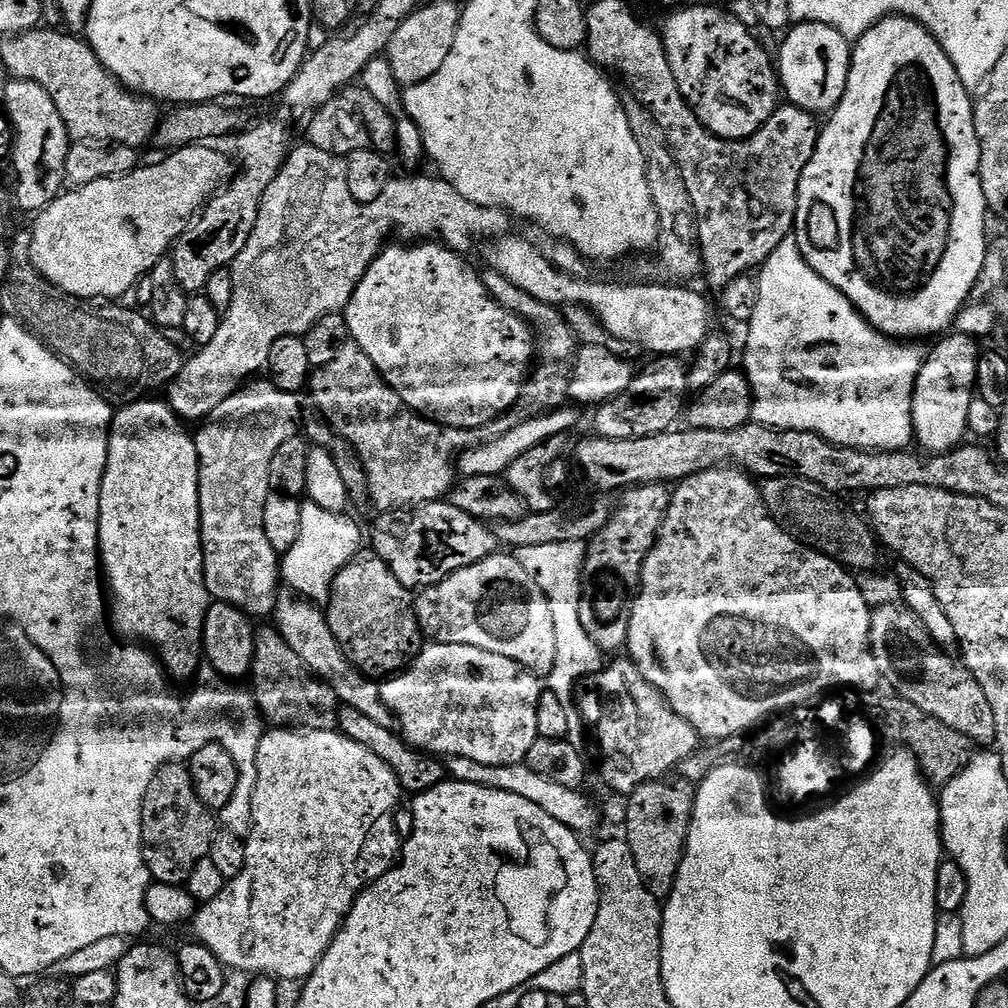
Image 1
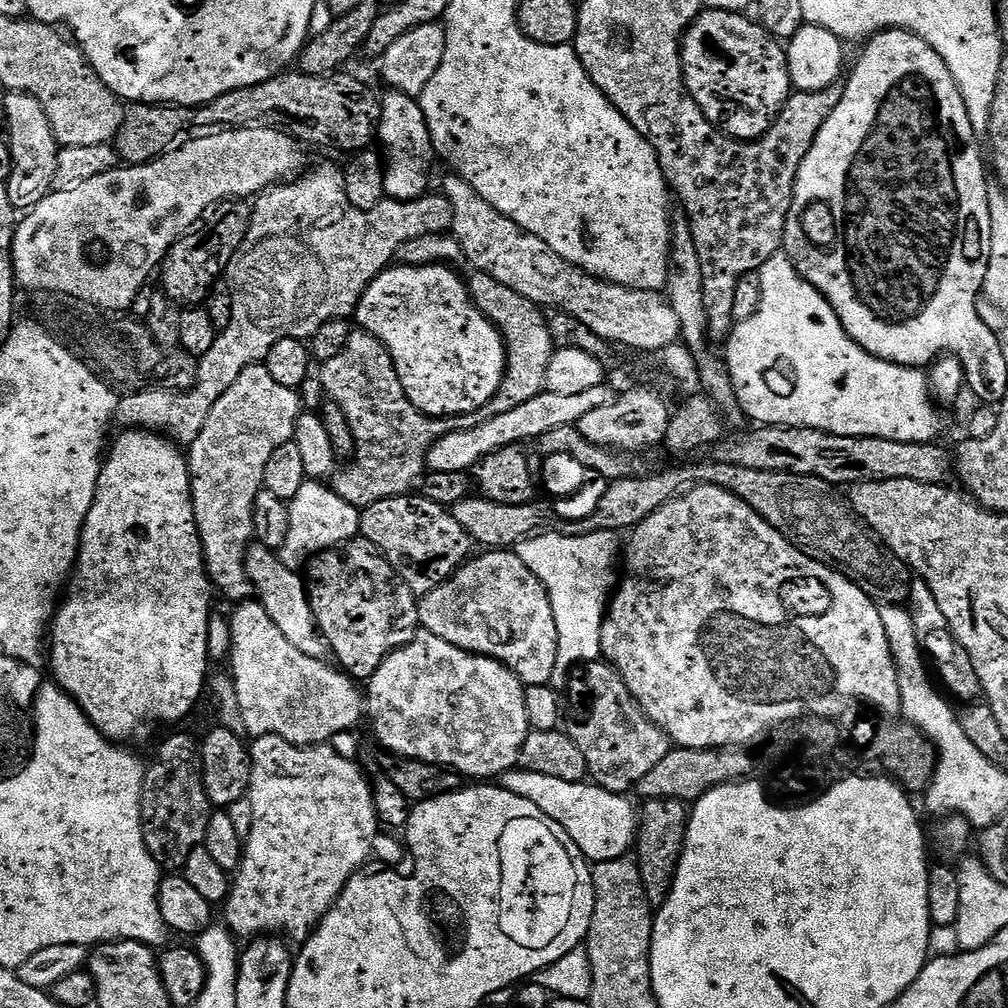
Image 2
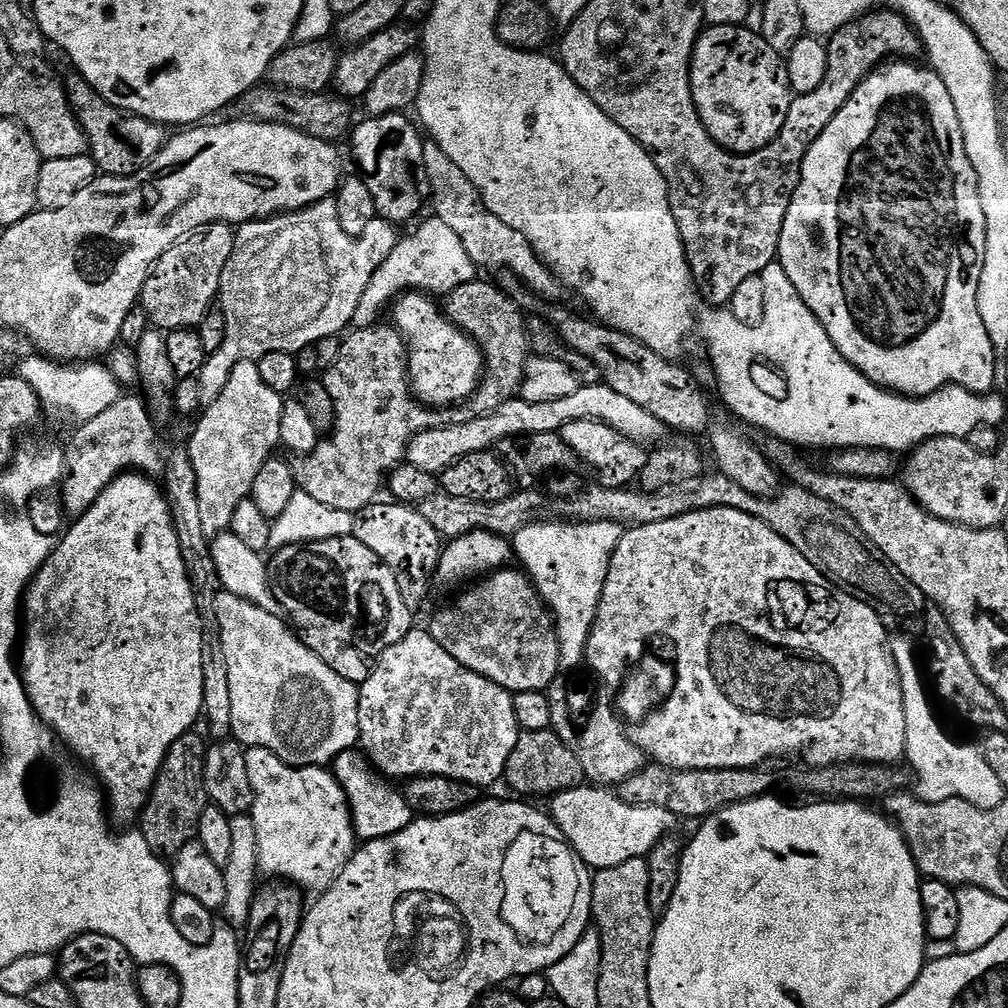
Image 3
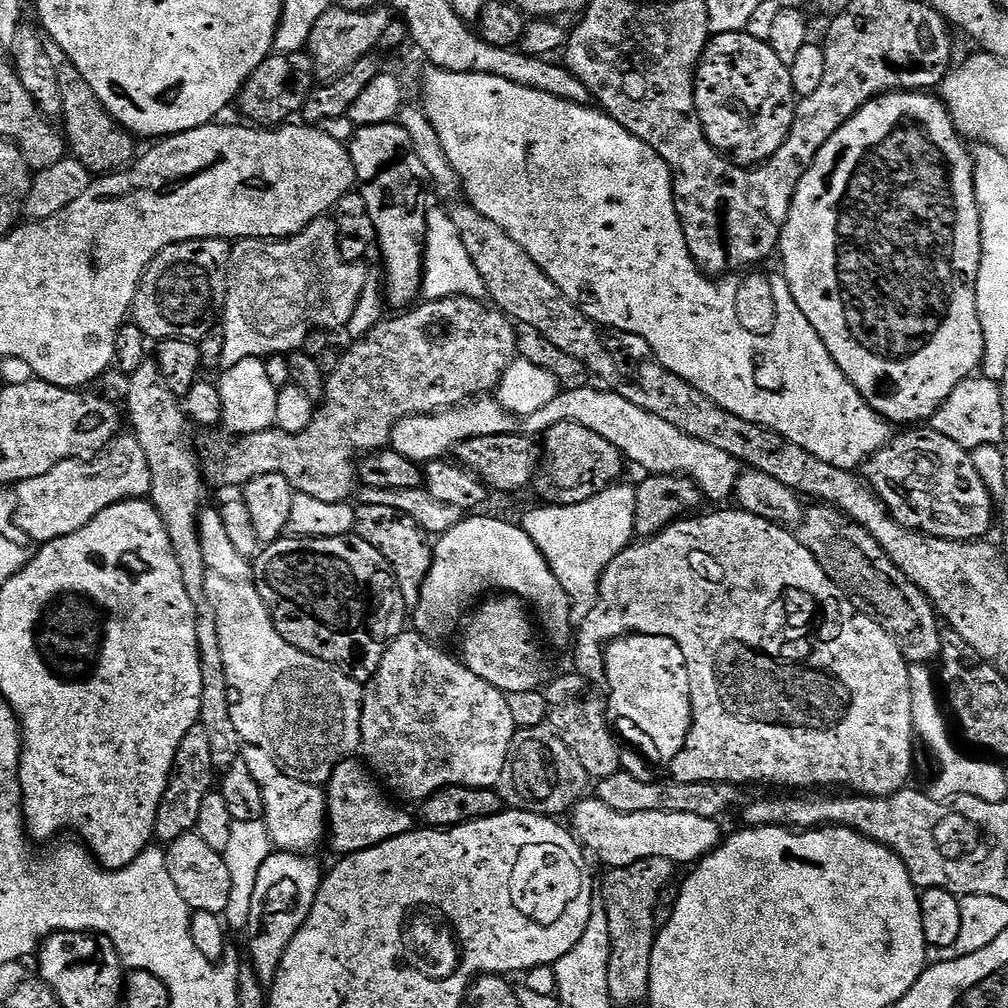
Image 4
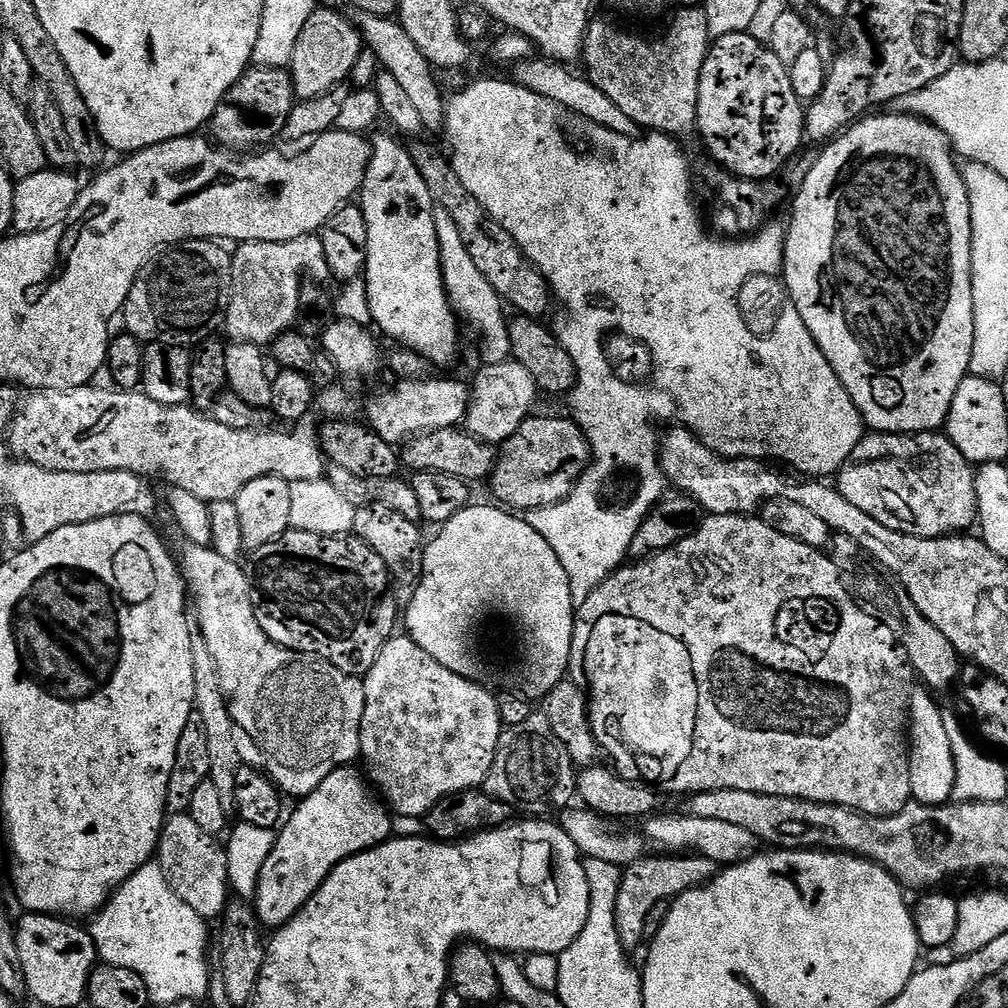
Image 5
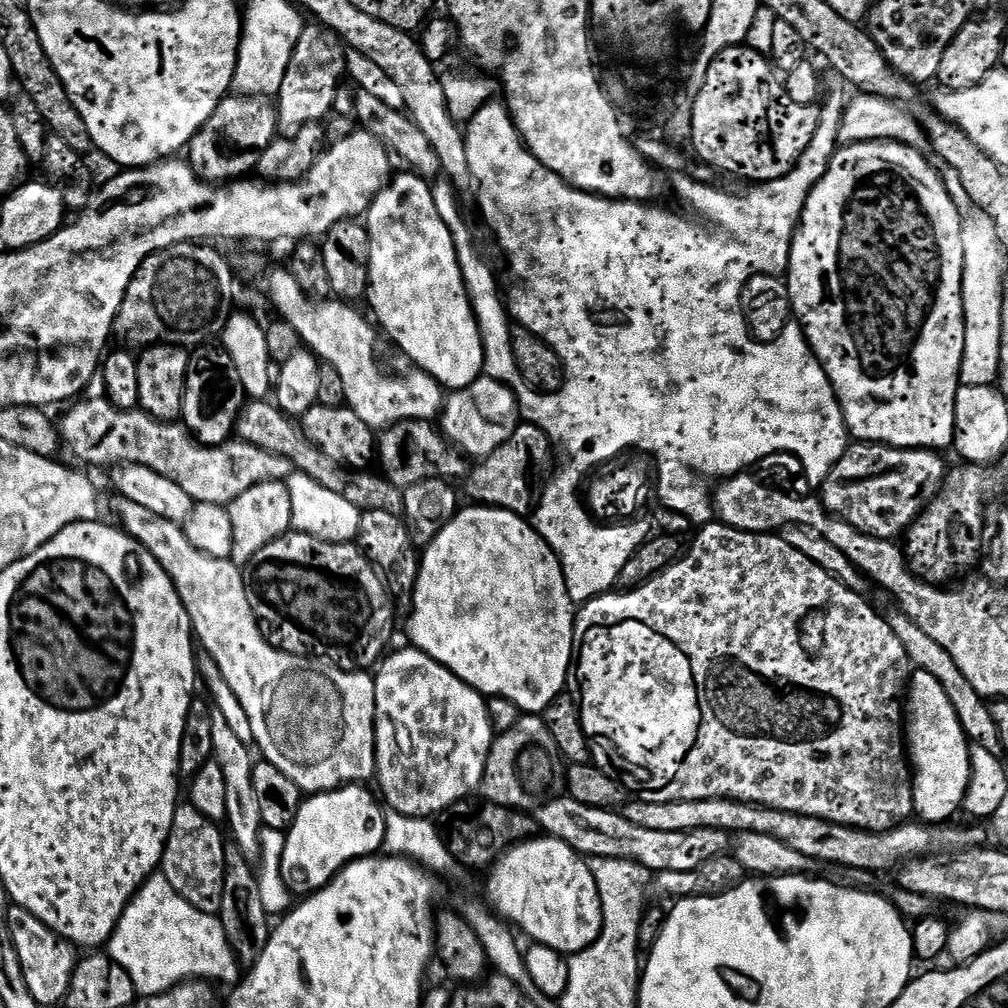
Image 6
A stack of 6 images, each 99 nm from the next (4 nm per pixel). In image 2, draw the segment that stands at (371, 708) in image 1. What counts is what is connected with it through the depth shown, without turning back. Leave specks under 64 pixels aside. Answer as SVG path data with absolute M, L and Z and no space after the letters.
M258 542L249 545L244 566L259 603L264 605L266 614L274 618L274 626L278 626L282 635L297 650L302 650L302 654L310 654L310 658L327 661L330 649L324 637L320 635L319 626L316 625L314 610L308 601L305 577L297 569L285 566L273 549L262 547Z

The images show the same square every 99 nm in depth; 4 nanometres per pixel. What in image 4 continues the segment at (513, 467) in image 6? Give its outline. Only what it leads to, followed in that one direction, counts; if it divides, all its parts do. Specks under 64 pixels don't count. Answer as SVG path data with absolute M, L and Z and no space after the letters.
M558 422L542 436L542 463L536 473L534 489L548 506L581 504L617 483L626 469L624 455L606 442L602 434L594 434L578 422Z

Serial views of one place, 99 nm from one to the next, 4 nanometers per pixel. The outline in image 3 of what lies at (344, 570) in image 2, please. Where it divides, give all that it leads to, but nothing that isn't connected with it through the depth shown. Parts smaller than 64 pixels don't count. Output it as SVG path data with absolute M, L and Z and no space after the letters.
M355 534L309 544L291 544L275 549L273 556L276 557L270 560L272 587L279 605L288 610L287 619L291 627L298 633L302 643L318 654L322 662L338 670L338 674L351 677L352 672L359 668L367 669L387 648L402 642L402 638L413 631L413 609L402 602L402 590L398 590L398 582L390 566L382 563L370 546L362 546Z

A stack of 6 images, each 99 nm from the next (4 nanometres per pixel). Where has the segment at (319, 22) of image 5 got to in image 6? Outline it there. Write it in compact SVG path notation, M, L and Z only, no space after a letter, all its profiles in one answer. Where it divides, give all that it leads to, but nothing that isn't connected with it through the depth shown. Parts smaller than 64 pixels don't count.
M319 22L309 23L302 30L298 46L294 46L294 54L290 54L290 66L286 66L281 90L274 97L281 133L291 134L307 124L317 124L333 111L340 79L343 81L346 76L345 51L346 45L340 36Z

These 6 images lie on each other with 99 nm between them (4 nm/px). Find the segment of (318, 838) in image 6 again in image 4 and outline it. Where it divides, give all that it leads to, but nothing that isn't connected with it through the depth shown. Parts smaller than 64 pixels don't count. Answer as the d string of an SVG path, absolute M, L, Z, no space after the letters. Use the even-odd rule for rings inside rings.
M356 758L344 760L332 772L326 785L326 832L330 840L332 836L332 848L340 852L339 854L351 854L373 848L386 842L391 836L401 836L414 828L411 814L403 812L399 808L401 805L390 799L389 793L381 787L375 775L361 764ZM276 850L262 862L258 872L246 936L248 956L252 959L249 960L250 967L265 986L271 985L272 979L276 977L282 954L286 954L286 946L290 946L294 934L298 934L298 930L306 922L316 901L322 871L312 859L308 854Z

